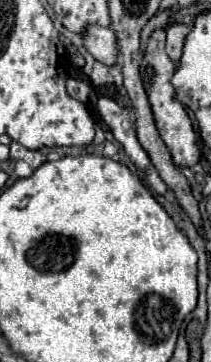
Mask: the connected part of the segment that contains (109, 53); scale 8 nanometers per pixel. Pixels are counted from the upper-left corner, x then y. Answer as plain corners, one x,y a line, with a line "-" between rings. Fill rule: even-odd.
87,25
85,31
81,33
85,49
101,63
113,65
117,61
117,41
115,33
111,27
101,27
101,25

